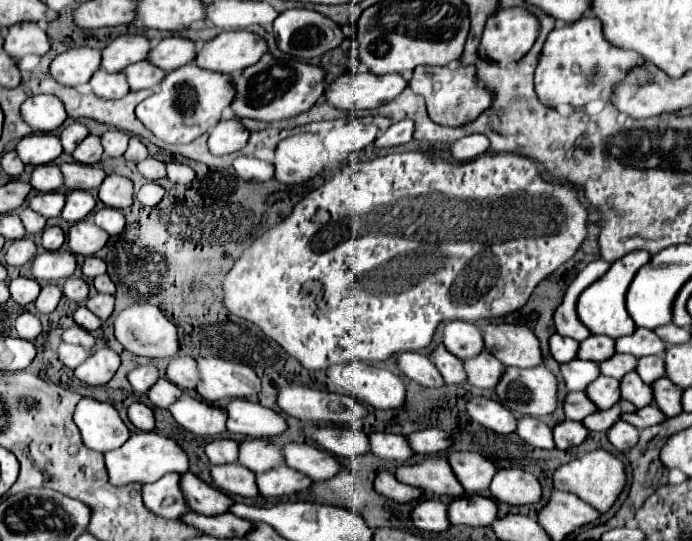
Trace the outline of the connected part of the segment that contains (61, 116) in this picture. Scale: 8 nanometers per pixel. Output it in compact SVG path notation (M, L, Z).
M55 95L29 97L21 107L21 115L35 133L55 131L67 119L67 111Z

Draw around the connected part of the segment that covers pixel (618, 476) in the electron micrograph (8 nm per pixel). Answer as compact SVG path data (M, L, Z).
M597 449L597 451L585 453L581 459L575 459L567 465L561 465L553 475L553 483L555 483L555 489L575 493L579 499L583 499L585 503L589 503L597 511L605 513L611 509L611 505L617 501L617 497L625 489L627 475L625 475L623 461L619 461L615 455L611 455L605 449Z

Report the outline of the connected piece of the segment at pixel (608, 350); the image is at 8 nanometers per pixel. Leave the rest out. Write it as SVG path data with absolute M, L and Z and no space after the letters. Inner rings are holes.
M591 335L579 347L579 359L587 359L595 363L607 361L613 355L615 355L615 339L603 335Z

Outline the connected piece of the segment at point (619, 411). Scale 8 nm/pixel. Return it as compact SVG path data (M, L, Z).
M619 401L615 407L607 409L607 411L597 411L589 417L583 419L583 425L589 429L589 431L601 431L601 433L607 433L607 429L611 429L611 425L615 425L615 421L623 415L623 413L635 413L637 407L631 405L629 401Z

